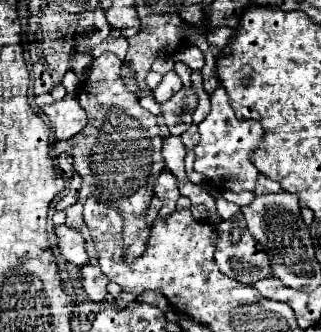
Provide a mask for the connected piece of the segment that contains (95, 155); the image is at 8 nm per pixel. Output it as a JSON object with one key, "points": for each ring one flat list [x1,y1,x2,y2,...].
{"points":[[110,52,94,60,86,82,78,92,78,100,88,114,88,126,72,140,56,142,58,154,68,152,70,156,74,156,74,170,82,178,80,200,66,209,66,224,82,234,86,232,85,248,91,260,90,264,82,268,82,274,84,274,84,290,94,302,106,300,106,294,108,294,106,284,110,280,100,270,92,236,83,218,85,201,90,196,94,196,100,202,112,204,122,210,126,260,134,260,146,250,148,234,152,226,142,218,146,216,146,210,154,196,152,186,156,184,158,174,164,170,162,138,160,138,156,116,144,110,138,102,138,96,126,90,126,86,120,80,120,66,122,66,122,60]]}

